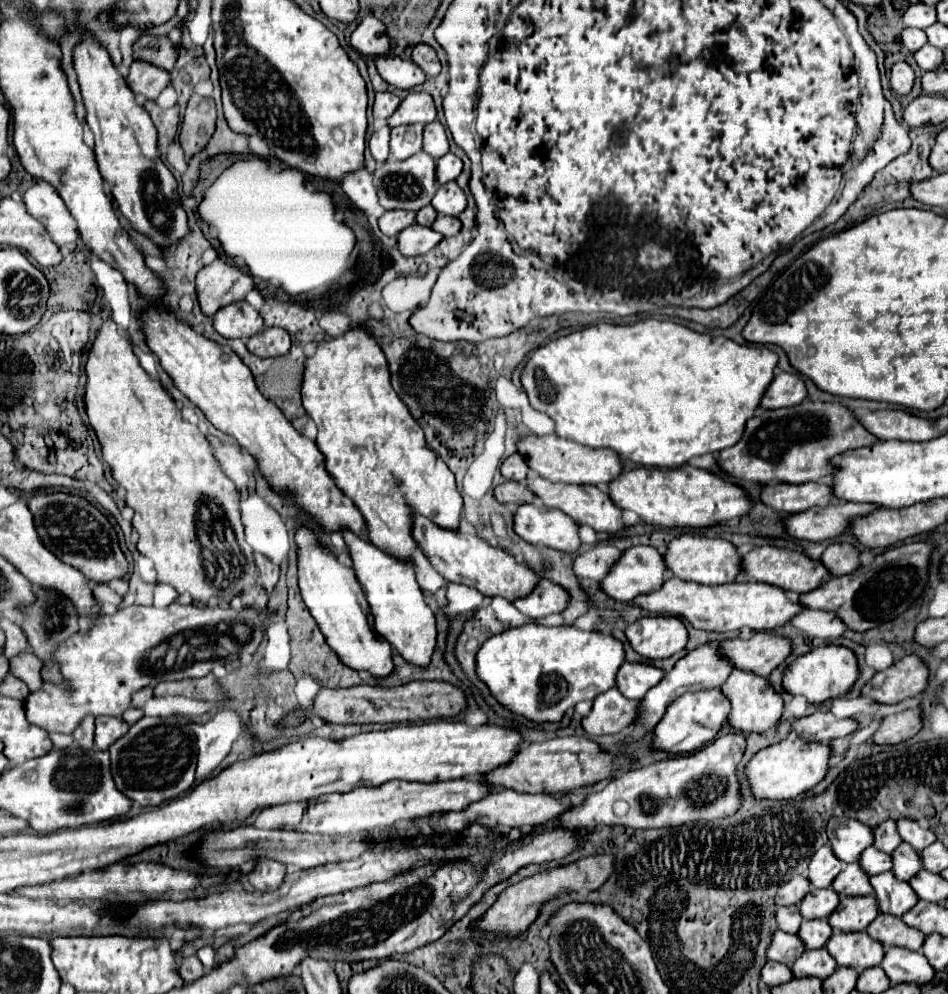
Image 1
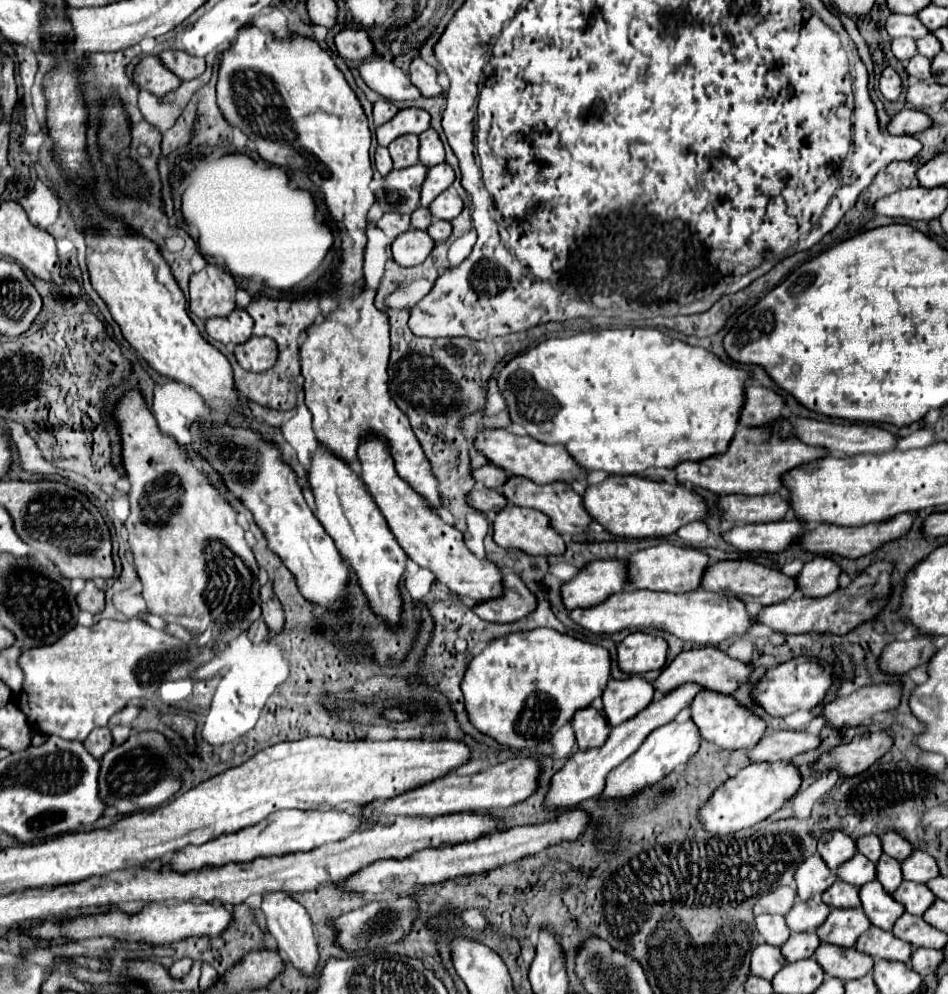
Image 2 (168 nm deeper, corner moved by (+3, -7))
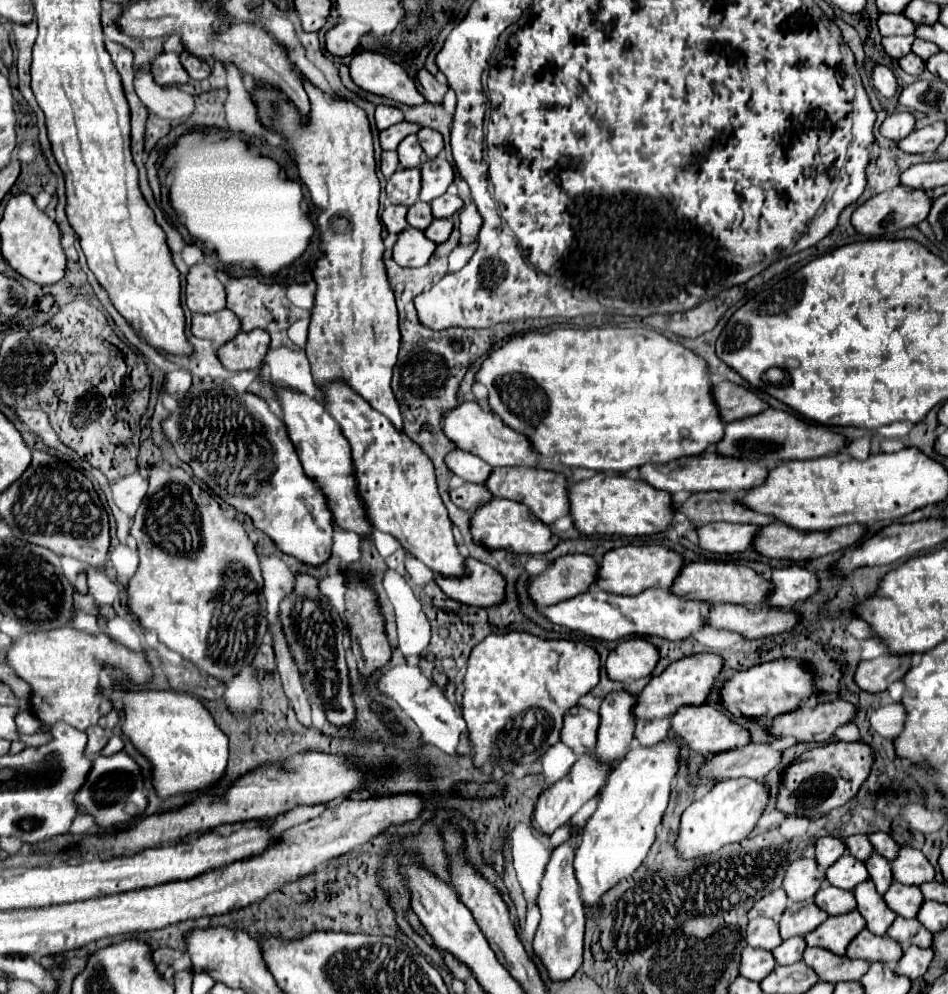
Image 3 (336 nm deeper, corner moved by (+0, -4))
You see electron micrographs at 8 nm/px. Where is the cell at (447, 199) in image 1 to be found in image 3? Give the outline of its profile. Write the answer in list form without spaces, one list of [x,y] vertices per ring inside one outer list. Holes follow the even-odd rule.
[[[448,192],[444,196],[432,200],[434,218],[452,218],[460,208],[462,208],[462,198],[460,196],[452,196]]]

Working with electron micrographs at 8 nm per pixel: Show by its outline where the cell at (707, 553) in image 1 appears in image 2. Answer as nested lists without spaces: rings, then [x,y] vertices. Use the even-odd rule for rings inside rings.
[[[661,543],[657,547],[649,547],[645,551],[639,551],[629,559],[629,571],[633,575],[631,585],[635,589],[689,593],[689,591],[703,587],[703,575],[705,575],[707,565],[709,565],[709,557],[699,549],[675,547],[671,543]]]

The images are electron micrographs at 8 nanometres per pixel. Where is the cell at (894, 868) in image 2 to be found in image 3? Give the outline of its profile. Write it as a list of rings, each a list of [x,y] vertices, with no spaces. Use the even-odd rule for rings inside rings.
[[[872,854],[866,862],[866,870],[870,874],[870,880],[876,886],[878,894],[884,894],[890,884],[892,884],[892,870],[890,870],[890,862],[884,860],[880,854]]]

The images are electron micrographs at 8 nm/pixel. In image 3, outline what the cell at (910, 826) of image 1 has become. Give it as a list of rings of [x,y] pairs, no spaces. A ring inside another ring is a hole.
[[[874,832],[874,834],[868,834],[872,846],[876,848],[878,854],[882,854],[886,860],[894,860],[896,858],[896,852],[898,852],[898,844],[892,840],[890,834],[886,832]]]

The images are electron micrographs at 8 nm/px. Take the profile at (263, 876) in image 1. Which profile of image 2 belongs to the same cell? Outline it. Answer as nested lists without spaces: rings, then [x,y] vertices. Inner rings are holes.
[[[267,891],[261,901],[261,911],[265,913],[267,919],[267,929],[277,941],[277,949],[281,955],[303,975],[313,977],[319,965],[319,951],[317,951],[317,941],[313,933],[313,923],[305,911],[303,905],[299,905],[289,893],[285,891]]]

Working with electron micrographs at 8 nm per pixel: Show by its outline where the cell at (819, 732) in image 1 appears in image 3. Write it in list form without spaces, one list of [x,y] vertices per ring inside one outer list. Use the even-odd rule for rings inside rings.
[[[746,744],[744,748],[734,748],[710,756],[698,770],[700,778],[710,780],[730,780],[730,778],[752,778],[762,780],[778,762],[782,752],[770,748],[770,744]]]

